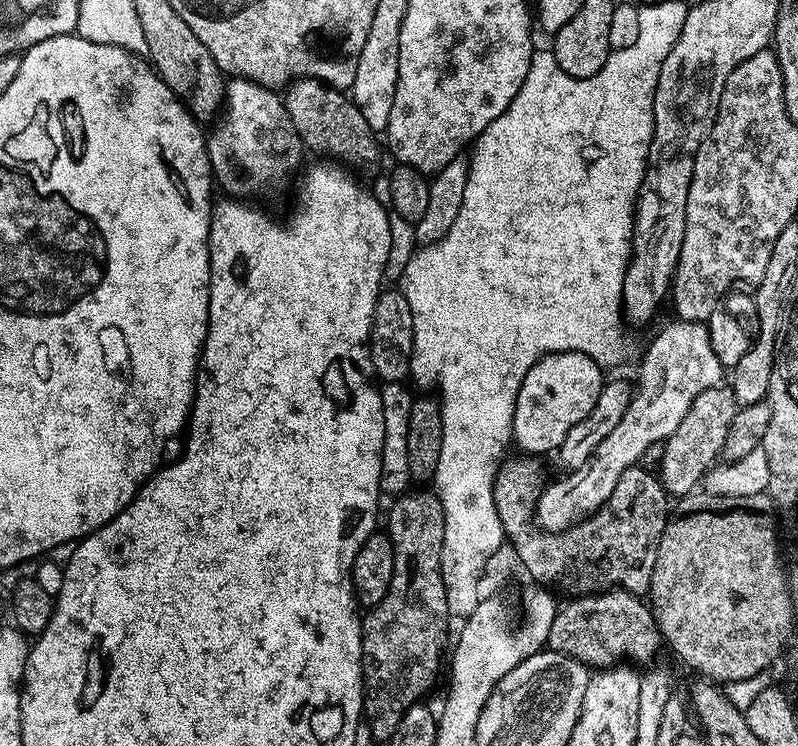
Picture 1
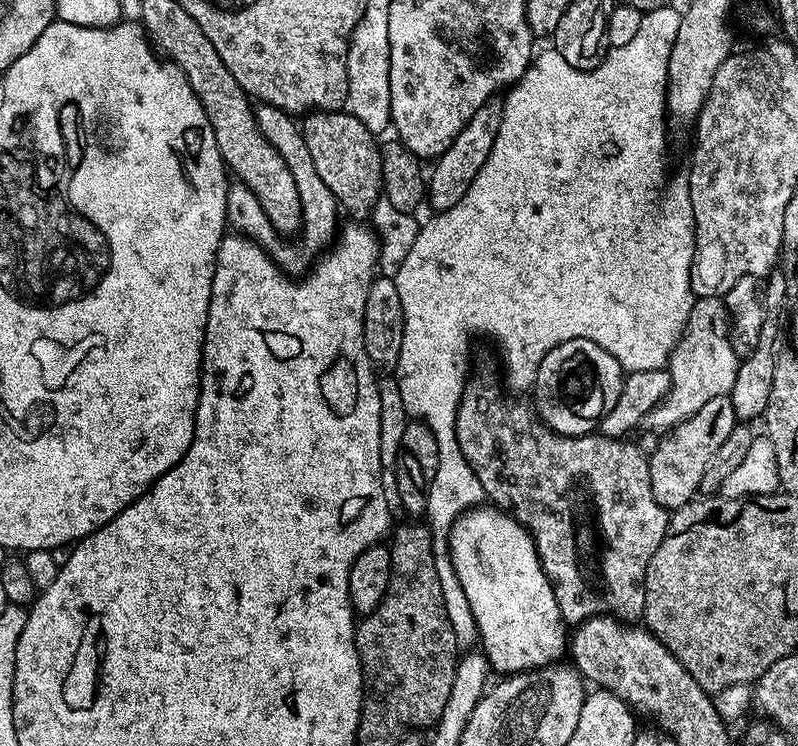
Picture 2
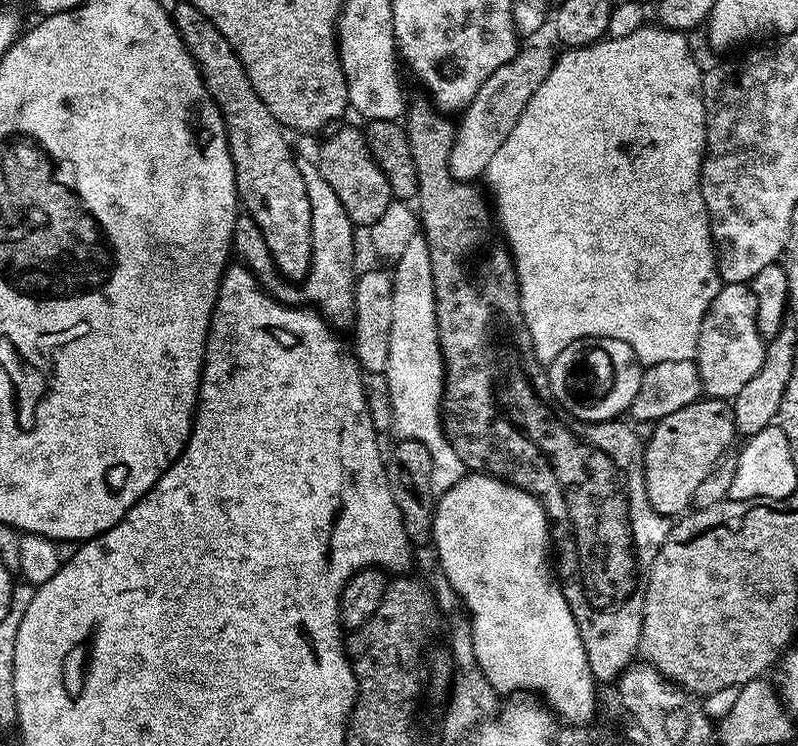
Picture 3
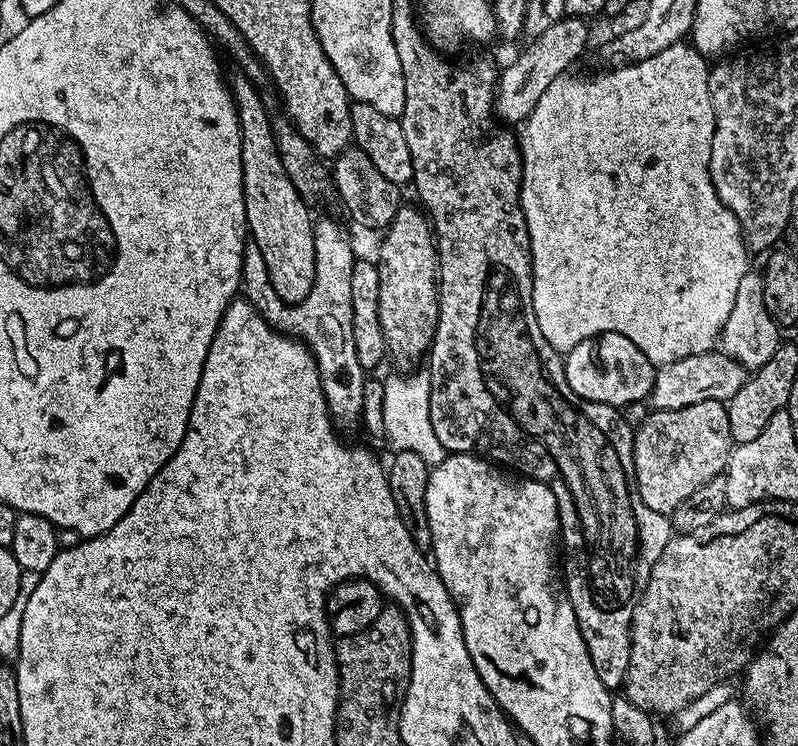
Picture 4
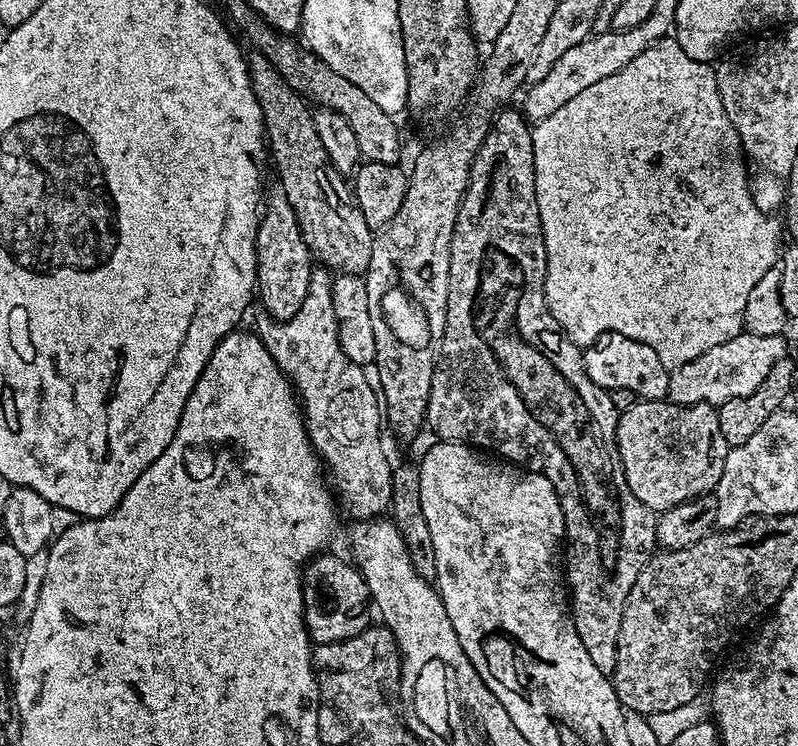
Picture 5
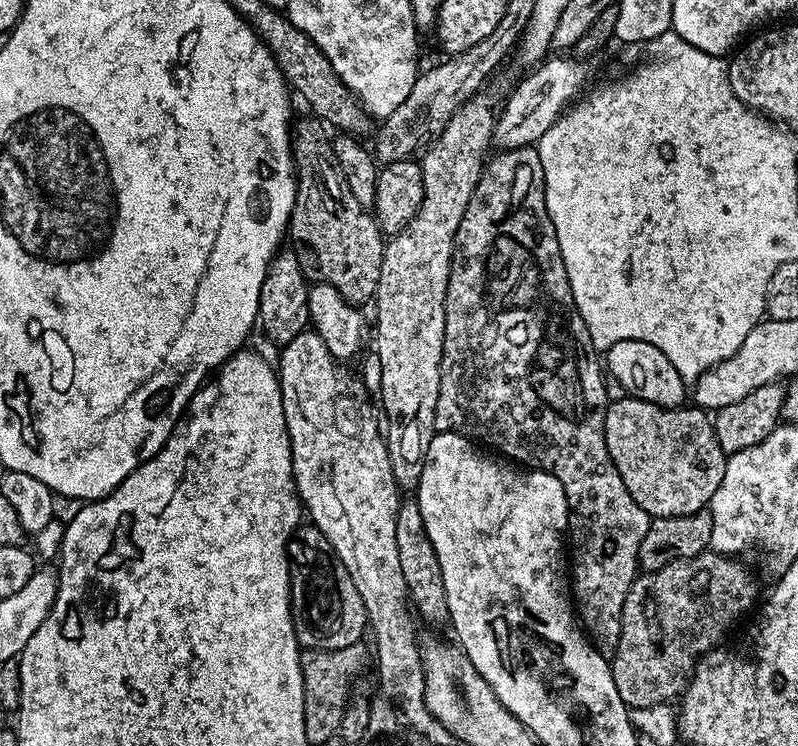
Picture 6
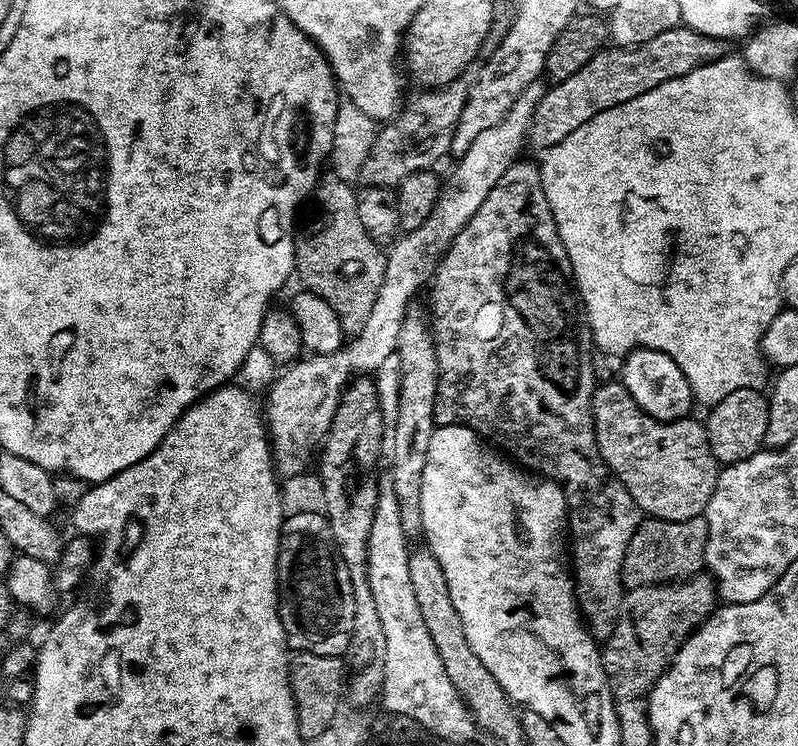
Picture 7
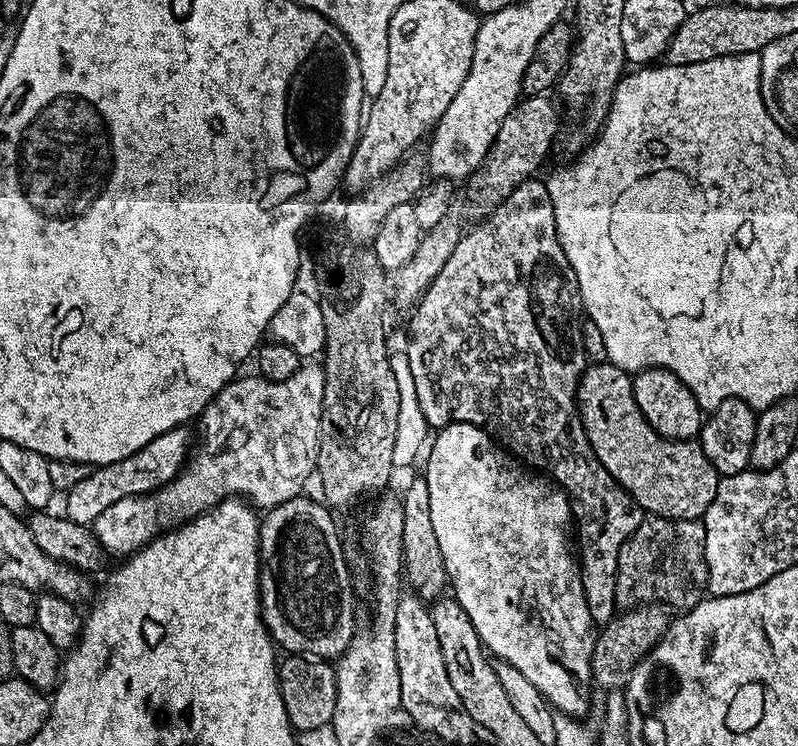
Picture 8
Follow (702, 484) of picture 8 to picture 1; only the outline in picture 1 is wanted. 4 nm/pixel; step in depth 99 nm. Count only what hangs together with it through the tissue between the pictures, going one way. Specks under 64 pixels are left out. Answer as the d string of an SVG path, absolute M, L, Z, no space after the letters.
M728 386L711 388L694 398L686 418L682 418L682 426L678 426L671 438L664 441L665 453L658 465L658 479L665 492L680 498L691 493L695 489L692 487L703 481L708 469L717 463L724 451L726 434L730 434L730 424L734 422L737 407L736 395Z

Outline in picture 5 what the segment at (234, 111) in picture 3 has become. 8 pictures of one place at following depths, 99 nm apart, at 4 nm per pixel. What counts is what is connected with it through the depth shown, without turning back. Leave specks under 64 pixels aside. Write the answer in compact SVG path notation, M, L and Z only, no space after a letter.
M273 191L272 197L265 199L262 211L256 225L256 287L258 289L258 304L276 320L290 320L294 314L302 310L302 302L306 299L307 287L310 285L310 276L314 267L312 251L300 233L298 218L294 218L294 210L290 202L286 202L283 192Z

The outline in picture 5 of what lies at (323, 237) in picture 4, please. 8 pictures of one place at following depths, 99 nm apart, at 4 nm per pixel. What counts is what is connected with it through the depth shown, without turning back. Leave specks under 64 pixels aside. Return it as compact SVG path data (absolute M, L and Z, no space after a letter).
M323 266L313 267L306 299L302 302L302 310L294 314L294 318L290 320L276 320L264 309L257 309L254 331L298 393L308 440L318 457L325 463L327 471L329 468L336 484L335 491L339 501L341 498L345 508L354 516L353 519L378 518L391 507L392 500L393 465L386 456L380 438L382 406L373 383L371 386L365 374L367 372L365 367L351 361L338 342L332 277L329 269Z

